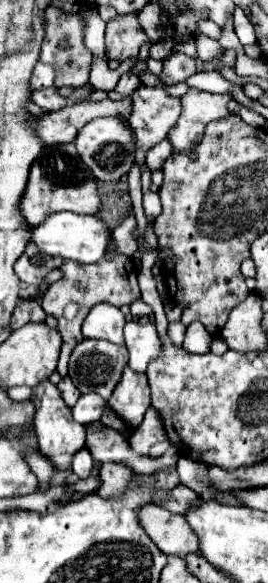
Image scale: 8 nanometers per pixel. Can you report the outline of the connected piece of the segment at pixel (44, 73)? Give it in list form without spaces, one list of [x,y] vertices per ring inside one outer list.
[[[38,63],[36,69],[34,69],[34,77],[32,77],[32,85],[34,85],[34,91],[38,89],[46,89],[54,83],[54,67],[52,65],[46,65],[46,63]]]

